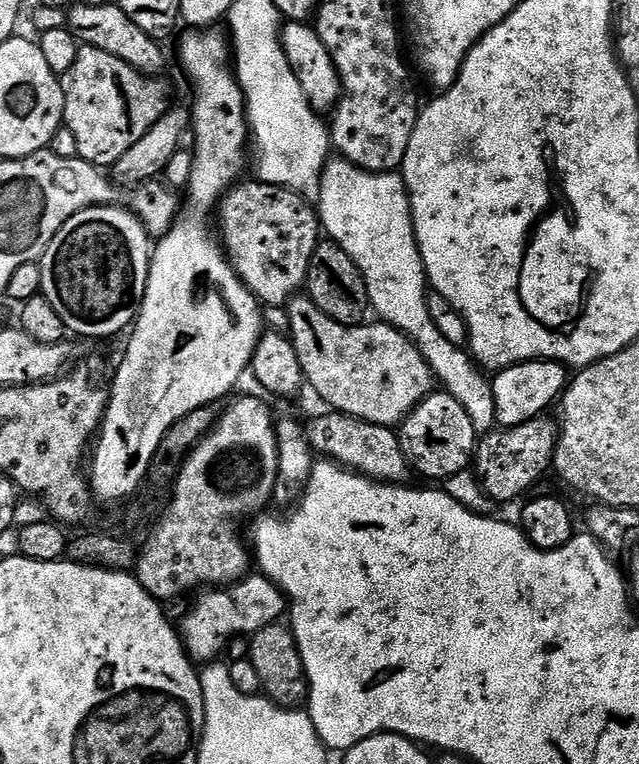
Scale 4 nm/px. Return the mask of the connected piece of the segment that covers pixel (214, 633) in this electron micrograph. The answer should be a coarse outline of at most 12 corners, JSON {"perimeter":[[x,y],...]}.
{"perimeter":[[249,574],[201,591],[178,620],[184,652],[212,662],[231,636],[279,621],[286,597]]}

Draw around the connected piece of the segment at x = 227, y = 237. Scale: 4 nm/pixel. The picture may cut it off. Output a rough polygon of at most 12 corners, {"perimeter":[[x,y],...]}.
{"perimeter":[[256,178],[218,205],[228,263],[261,305],[305,287],[320,217]]}

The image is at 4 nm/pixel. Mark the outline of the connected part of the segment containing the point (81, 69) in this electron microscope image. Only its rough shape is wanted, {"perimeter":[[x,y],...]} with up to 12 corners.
{"perimeter":[[97,48],[60,76],[63,127],[115,164],[170,107],[168,88]]}

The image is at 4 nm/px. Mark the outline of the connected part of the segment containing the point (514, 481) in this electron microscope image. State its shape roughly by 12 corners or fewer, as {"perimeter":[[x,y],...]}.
{"perimeter":[[537,418],[479,437],[474,473],[492,502],[549,471],[558,424]]}

